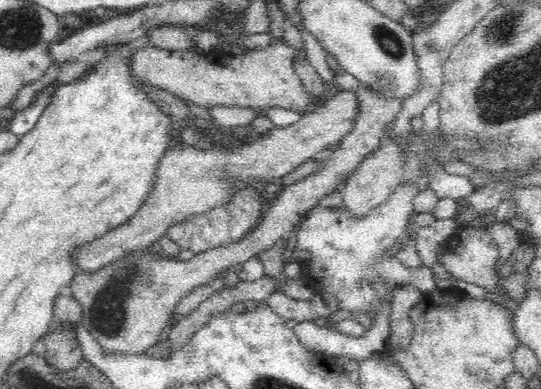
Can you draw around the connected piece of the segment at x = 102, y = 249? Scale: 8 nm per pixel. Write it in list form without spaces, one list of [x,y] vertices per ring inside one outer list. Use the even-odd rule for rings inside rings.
[[[342,91],[331,96],[325,101],[314,104],[307,113],[299,118],[299,121],[283,128],[271,128],[267,133],[261,135],[259,141],[243,143],[240,147],[197,148],[195,146],[176,146],[170,149],[157,167],[155,173],[155,187],[149,198],[144,202],[137,214],[124,225],[111,229],[103,237],[99,237],[81,245],[75,255],[75,266],[78,273],[93,273],[112,265],[114,262],[126,257],[126,254],[133,254],[135,251],[147,251],[158,249],[157,241],[163,238],[168,230],[176,224],[181,224],[192,219],[195,215],[206,213],[208,210],[227,204],[239,190],[240,187],[253,186],[255,181],[275,181],[293,169],[297,169],[302,163],[311,160],[313,155],[319,151],[328,149],[329,145],[337,144],[347,133],[353,129],[355,116],[358,114],[358,101],[356,92]]]

